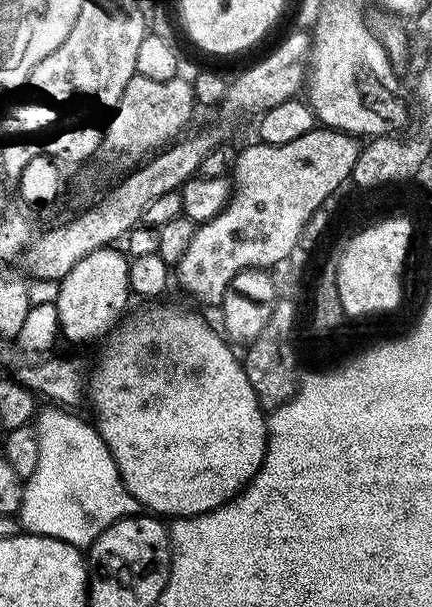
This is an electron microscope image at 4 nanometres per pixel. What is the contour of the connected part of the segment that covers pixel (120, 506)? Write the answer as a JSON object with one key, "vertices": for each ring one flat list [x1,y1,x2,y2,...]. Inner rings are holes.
{"vertices":[[46,406,36,418,39,458,36,472,26,482,21,491,21,505,18,511,19,525,32,534,46,535,49,538,62,539,81,550,87,549,98,536,117,520,134,517,139,513,139,502,125,488,112,453,106,448,96,428,74,415,73,411,63,407]]}

